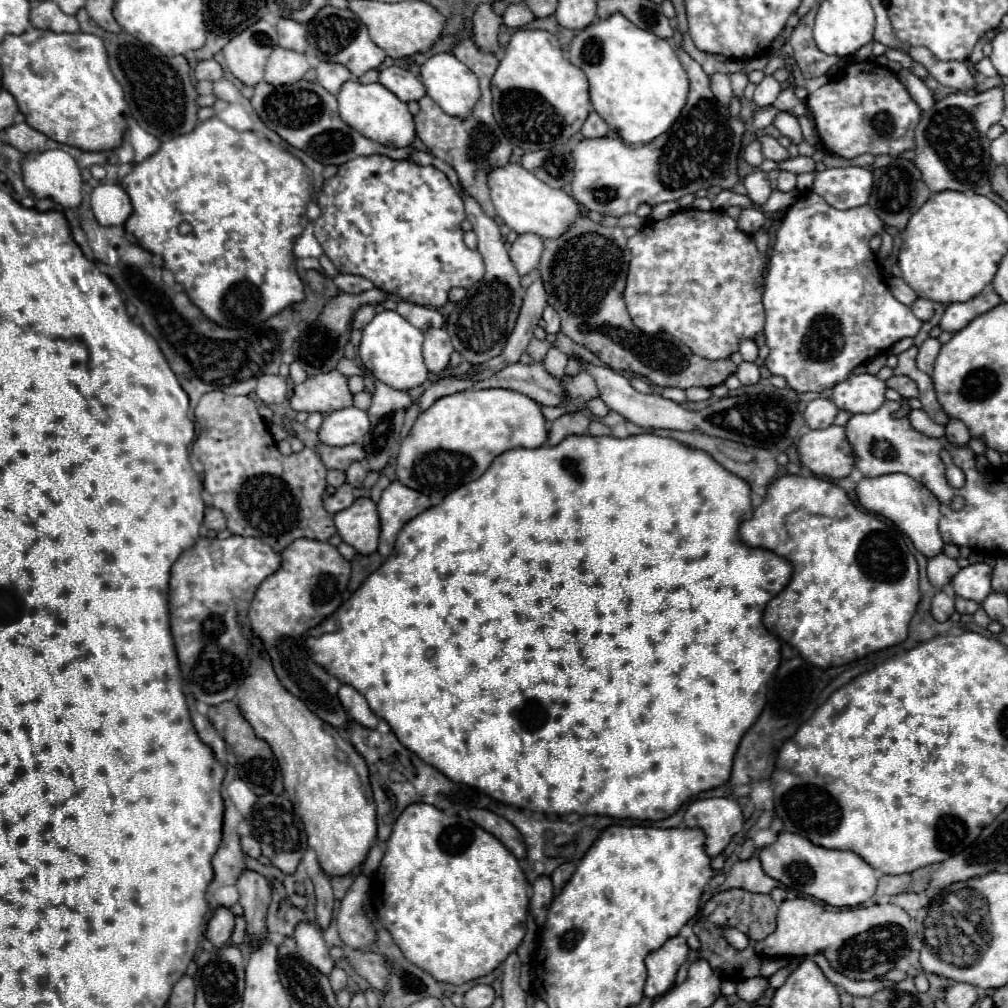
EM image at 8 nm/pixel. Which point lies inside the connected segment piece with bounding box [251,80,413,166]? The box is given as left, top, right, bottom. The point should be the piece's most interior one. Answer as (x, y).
(304, 114)

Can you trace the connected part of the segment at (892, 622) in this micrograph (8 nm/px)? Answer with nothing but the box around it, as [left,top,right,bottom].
[739,474,919,668]

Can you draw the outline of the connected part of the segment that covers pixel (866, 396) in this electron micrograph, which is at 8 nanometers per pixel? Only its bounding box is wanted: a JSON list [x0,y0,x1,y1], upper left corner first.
[833,374,885,414]

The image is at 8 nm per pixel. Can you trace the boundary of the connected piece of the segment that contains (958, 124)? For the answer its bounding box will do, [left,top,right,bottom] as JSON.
[915,86,1003,192]

